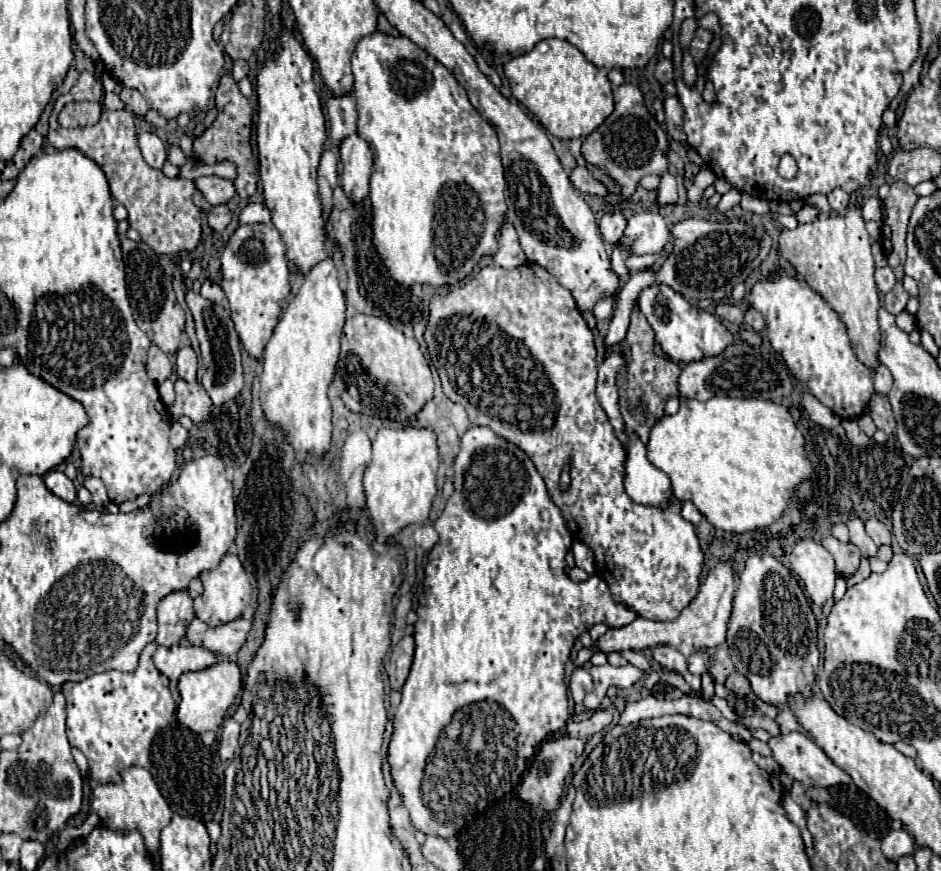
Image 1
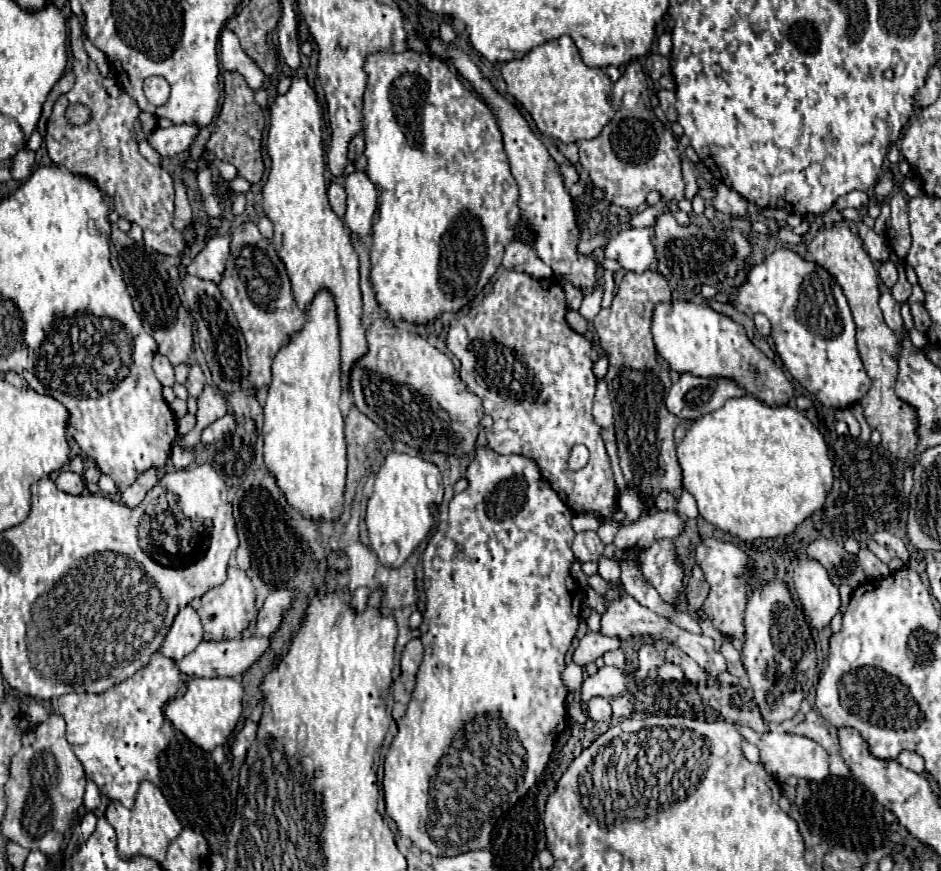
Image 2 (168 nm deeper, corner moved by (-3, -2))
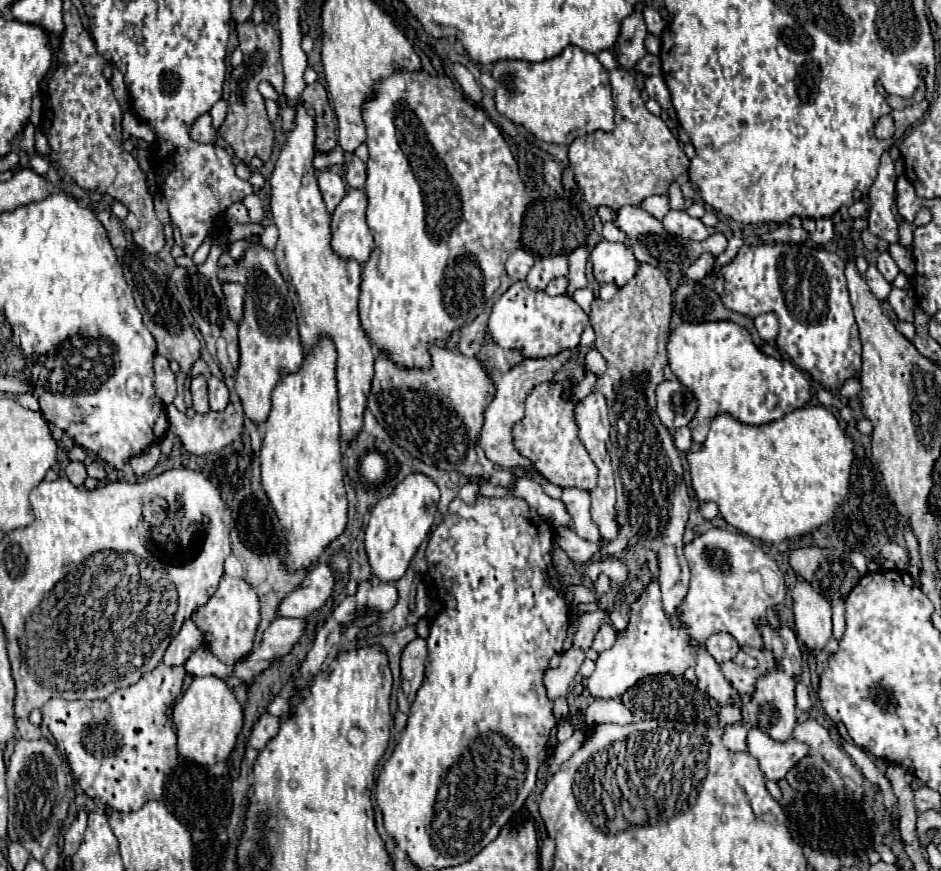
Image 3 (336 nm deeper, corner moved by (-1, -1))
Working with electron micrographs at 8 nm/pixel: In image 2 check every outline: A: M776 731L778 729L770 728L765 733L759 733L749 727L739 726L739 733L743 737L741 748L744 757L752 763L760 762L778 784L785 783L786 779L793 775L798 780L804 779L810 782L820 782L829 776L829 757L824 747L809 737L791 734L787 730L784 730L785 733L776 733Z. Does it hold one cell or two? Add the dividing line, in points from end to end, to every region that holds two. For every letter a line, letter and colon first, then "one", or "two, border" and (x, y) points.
A: two, border (742, 738), (746, 738), (757, 747), (759, 761)

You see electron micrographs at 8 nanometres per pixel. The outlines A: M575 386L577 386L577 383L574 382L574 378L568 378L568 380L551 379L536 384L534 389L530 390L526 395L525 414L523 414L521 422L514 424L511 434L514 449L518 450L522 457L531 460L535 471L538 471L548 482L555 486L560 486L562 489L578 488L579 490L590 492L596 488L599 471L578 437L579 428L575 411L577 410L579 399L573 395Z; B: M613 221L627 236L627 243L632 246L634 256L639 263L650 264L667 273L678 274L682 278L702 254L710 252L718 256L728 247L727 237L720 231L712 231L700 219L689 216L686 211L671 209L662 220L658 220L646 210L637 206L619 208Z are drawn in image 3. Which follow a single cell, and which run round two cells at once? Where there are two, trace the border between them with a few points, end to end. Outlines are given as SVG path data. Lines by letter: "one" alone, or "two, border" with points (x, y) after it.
A: one
B: two, border (661, 220), (666, 230), (694, 240), (704, 239), (712, 231)

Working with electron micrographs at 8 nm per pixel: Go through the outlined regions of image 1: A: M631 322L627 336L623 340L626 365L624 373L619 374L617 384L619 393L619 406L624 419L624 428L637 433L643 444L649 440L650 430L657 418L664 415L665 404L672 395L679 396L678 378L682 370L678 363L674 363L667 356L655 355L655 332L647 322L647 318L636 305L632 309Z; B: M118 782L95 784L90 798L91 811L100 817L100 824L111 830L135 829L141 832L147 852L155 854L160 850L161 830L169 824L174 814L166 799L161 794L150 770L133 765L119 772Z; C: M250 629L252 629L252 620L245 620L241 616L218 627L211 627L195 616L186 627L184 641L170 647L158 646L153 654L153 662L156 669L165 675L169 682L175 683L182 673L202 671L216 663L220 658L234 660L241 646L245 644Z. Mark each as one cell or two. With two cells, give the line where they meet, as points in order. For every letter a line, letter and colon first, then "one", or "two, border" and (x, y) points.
A: one
B: one
C: two, border (184, 641), (193, 646), (207, 649), (220, 657)

